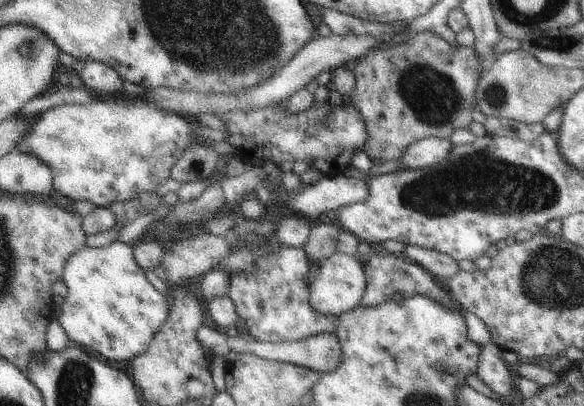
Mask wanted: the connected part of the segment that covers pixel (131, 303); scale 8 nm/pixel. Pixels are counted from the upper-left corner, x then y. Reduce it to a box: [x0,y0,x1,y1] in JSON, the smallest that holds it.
[56,241,170,362]

